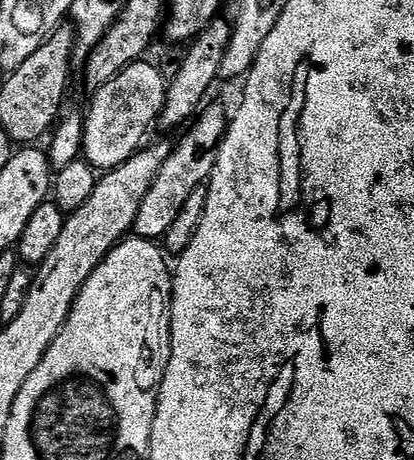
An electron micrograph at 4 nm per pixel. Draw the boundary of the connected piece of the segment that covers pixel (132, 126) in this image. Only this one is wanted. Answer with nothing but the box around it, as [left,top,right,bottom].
[82,60,168,171]

